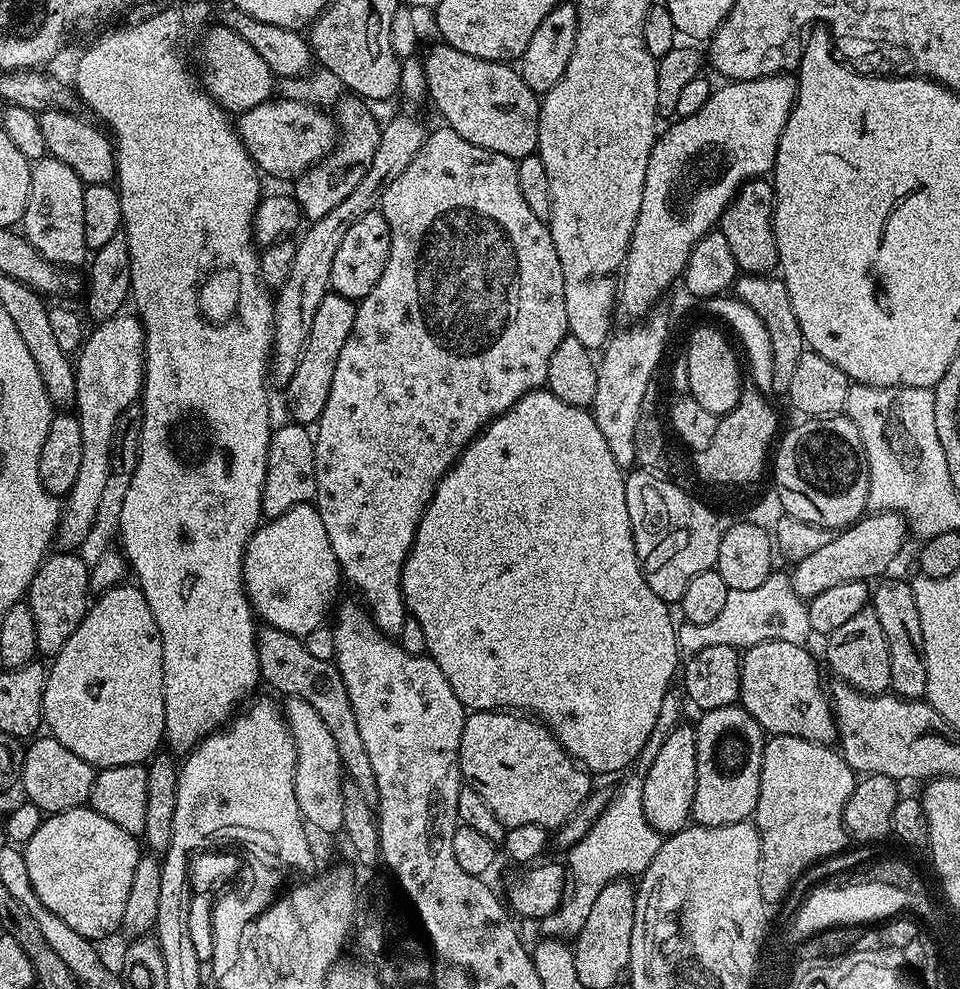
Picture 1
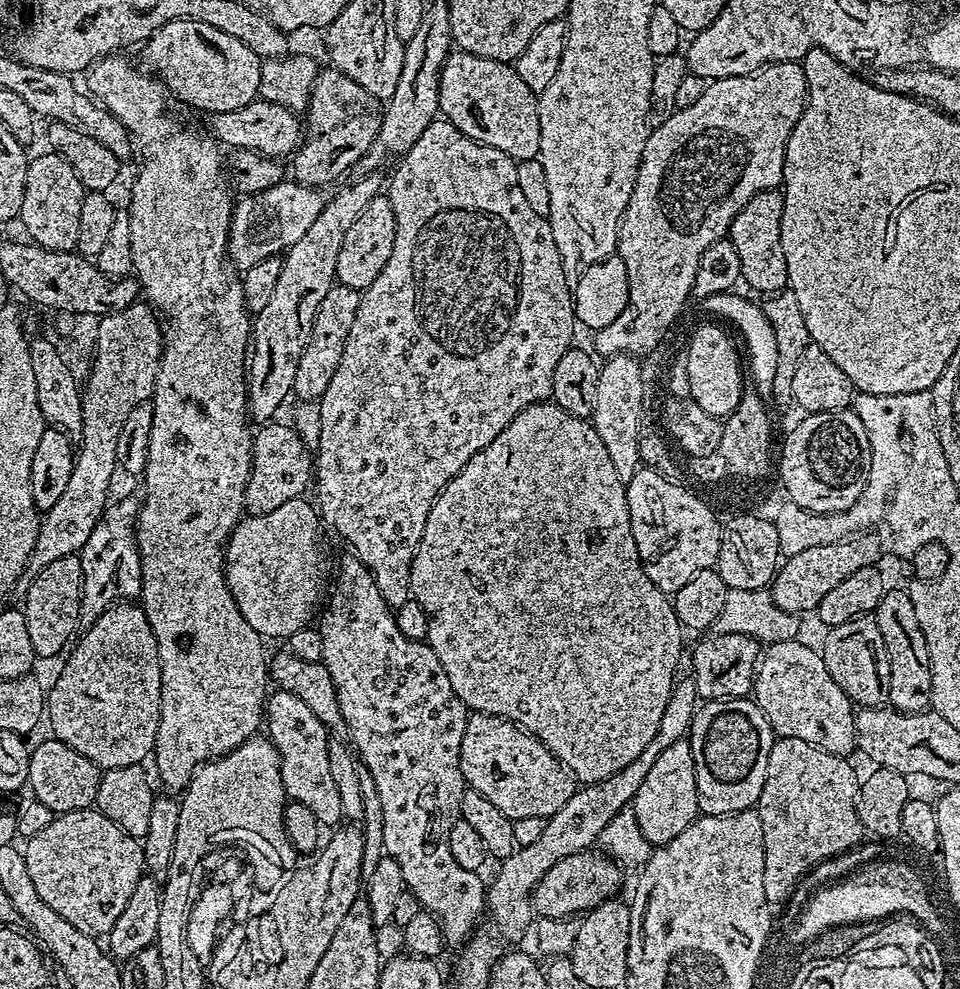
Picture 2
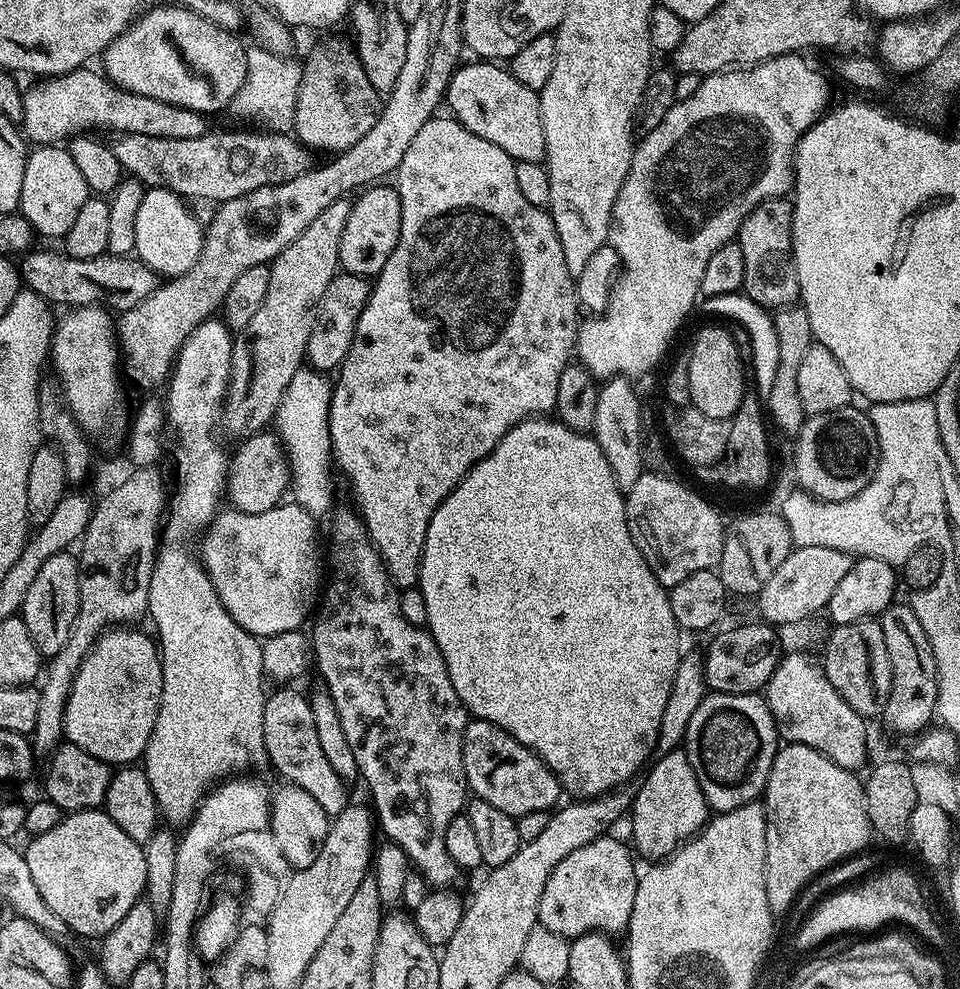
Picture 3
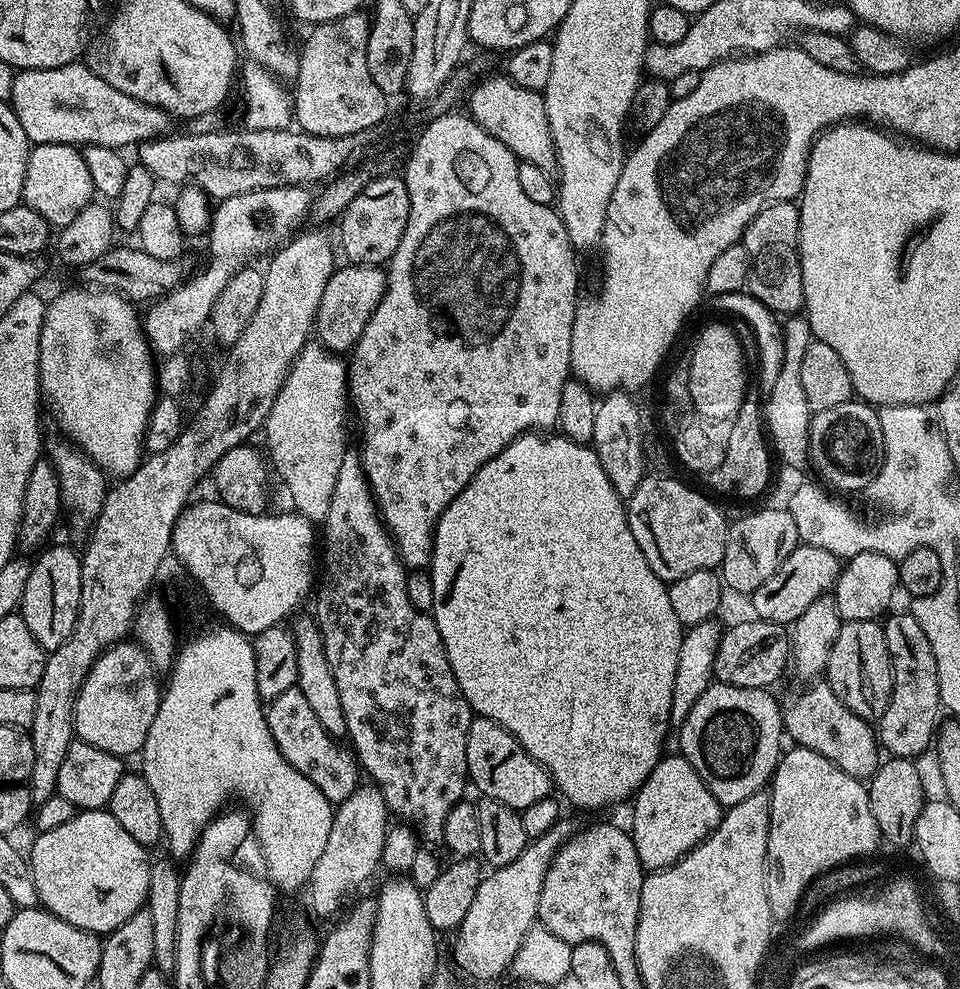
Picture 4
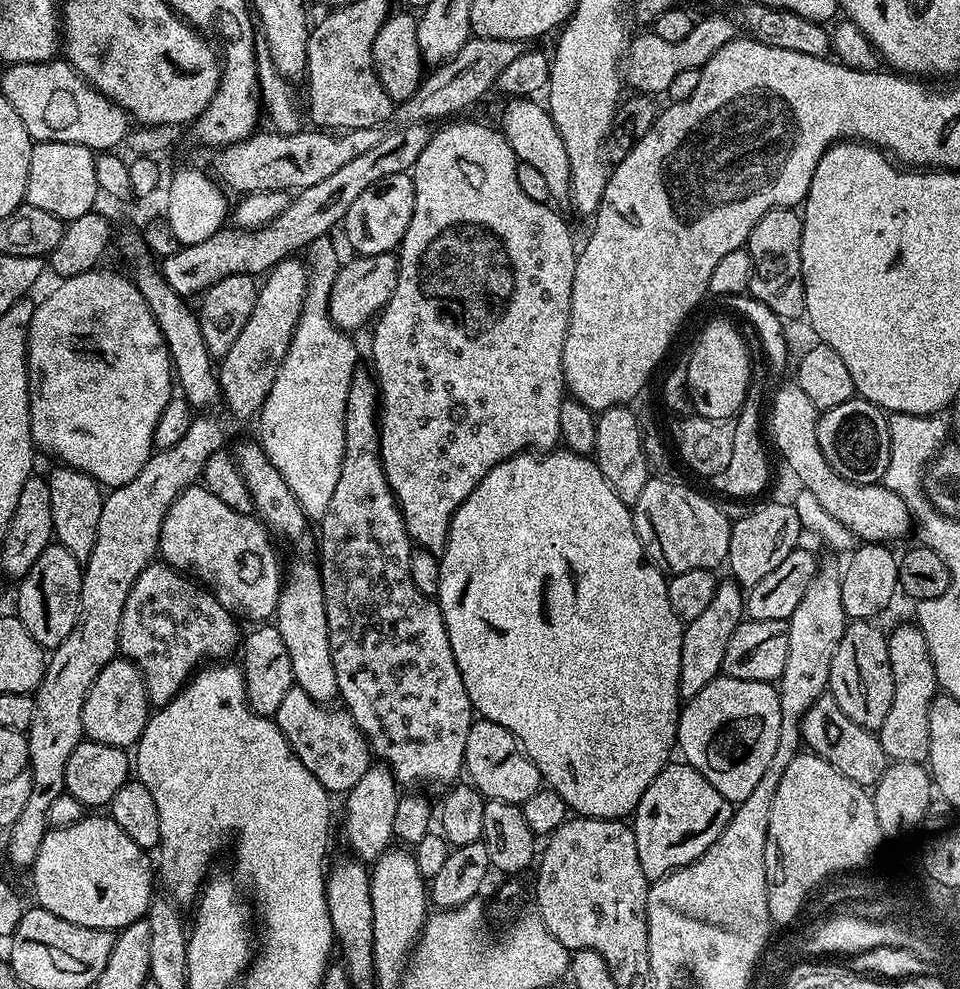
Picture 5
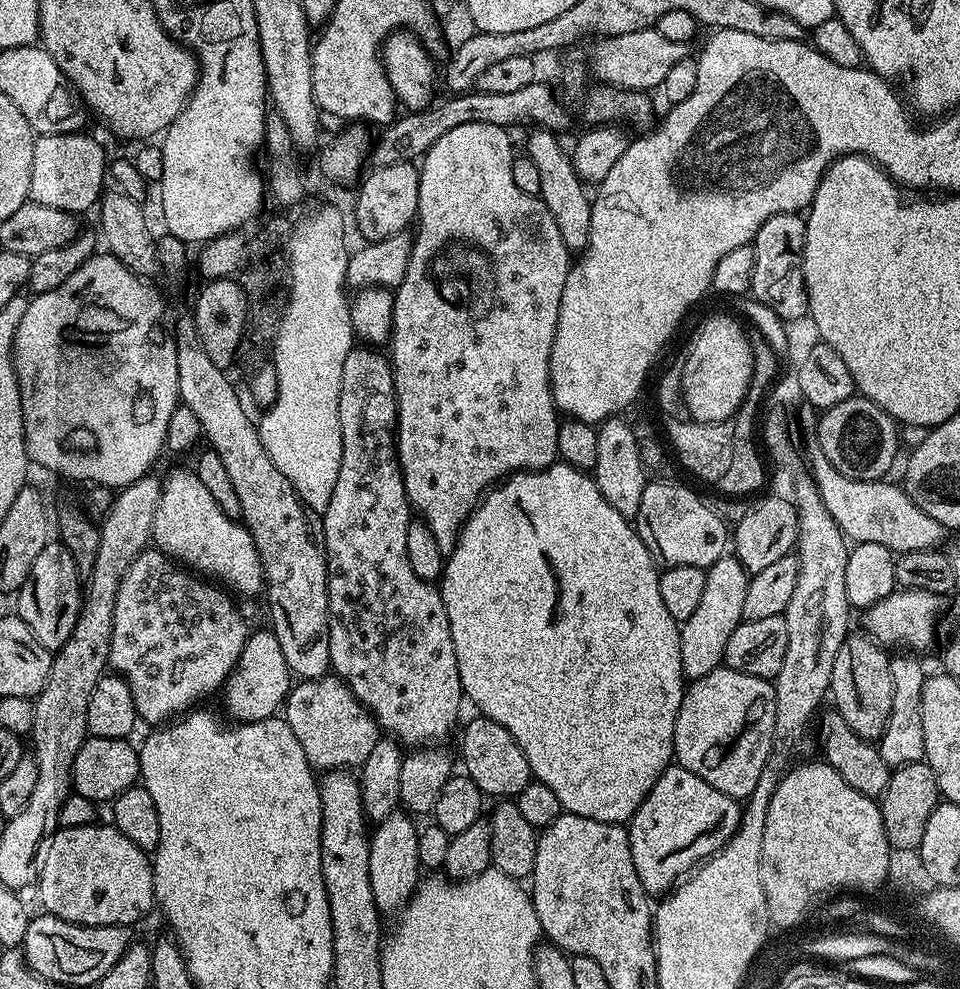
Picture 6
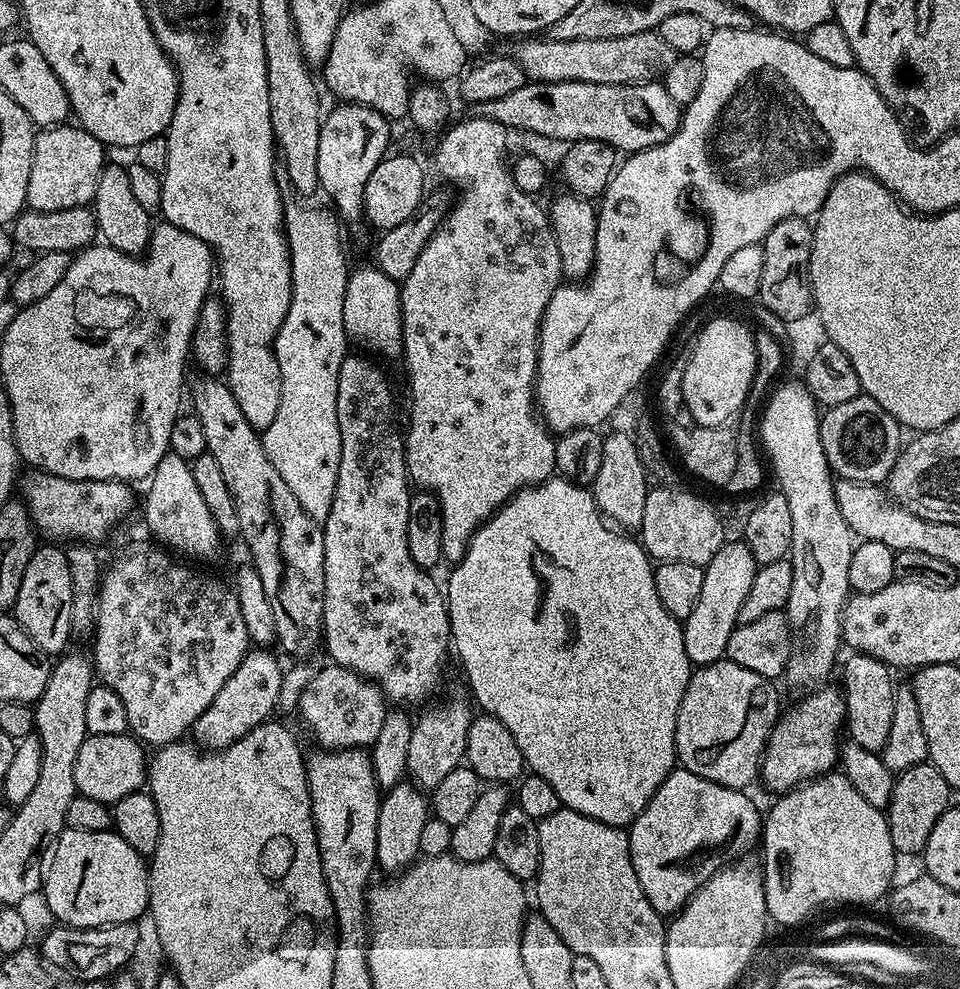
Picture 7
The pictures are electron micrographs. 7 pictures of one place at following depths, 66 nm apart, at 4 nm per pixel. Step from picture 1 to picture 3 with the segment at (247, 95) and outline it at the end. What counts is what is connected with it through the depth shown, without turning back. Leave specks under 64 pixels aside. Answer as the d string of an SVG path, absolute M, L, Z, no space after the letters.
M154 8L103 52L103 71L107 79L126 92L213 114L219 108L227 109L246 82L248 53L245 45L240 45L240 38L185 8Z

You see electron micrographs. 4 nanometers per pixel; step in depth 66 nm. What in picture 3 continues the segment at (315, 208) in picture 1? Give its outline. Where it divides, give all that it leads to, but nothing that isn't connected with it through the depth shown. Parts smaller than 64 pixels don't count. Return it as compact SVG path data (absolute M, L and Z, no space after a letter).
M328 48L303 61L302 82L294 114L294 136L305 148L339 154L358 142L378 122L382 94L366 78L362 62L348 48Z

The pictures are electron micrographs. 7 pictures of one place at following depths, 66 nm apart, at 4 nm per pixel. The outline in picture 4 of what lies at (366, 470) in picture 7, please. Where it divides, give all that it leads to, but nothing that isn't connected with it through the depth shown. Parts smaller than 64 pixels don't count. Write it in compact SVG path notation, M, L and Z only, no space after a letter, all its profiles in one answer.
M345 455L342 466L338 470L338 482L334 482L334 498L330 498L330 514L322 521L322 548L324 544L324 577L319 577L316 596L316 612L314 619L320 628L322 646L326 652L326 662L330 674L334 676L334 686L338 688L338 702L342 702L342 714L346 722L346 740L352 743L351 751L358 761L359 767L368 771L368 776L373 785L380 789L382 798L386 802L389 813L393 817L401 816L401 821L407 822L418 833L419 839L425 845L432 846L444 834L446 814L455 804L465 799L464 784L469 783L468 767L466 766L466 738L474 719L474 713L466 698L460 692L458 682L450 670L450 662L446 658L446 650L442 646L442 638L438 634L438 626L433 622L428 612L420 612L411 604L407 597L406 569L400 562L396 552L396 545L392 543L380 513L376 506L376 499L372 496L372 487L364 476L364 465L357 455Z

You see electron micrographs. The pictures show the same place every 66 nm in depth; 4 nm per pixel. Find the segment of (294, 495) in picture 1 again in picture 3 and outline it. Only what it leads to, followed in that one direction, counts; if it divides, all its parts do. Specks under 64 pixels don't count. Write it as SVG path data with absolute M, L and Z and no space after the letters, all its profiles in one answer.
M275 431L253 432L239 441L240 449L231 455L226 485L226 500L237 512L262 514L285 499L292 482L288 454Z

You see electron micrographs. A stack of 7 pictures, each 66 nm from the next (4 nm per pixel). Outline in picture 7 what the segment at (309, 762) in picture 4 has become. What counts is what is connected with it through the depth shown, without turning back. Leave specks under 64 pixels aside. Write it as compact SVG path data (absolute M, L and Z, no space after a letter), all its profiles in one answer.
M329 663L328 668L316 672L312 681L300 692L300 716L308 720L308 728L317 740L319 747L324 750L337 748L363 748L367 749L378 738L382 730L382 722L386 722L386 714L390 711L386 697L377 684L372 683L367 676L359 676L341 664Z

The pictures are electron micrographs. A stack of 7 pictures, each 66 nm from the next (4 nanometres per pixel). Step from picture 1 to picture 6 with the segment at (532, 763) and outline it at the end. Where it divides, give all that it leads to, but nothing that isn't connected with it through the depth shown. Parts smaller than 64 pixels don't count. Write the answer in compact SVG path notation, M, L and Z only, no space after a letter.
M476 714L460 736L460 756L464 759L463 771L475 782L485 797L514 798L533 779L526 754L514 742L510 730L498 726L490 717Z

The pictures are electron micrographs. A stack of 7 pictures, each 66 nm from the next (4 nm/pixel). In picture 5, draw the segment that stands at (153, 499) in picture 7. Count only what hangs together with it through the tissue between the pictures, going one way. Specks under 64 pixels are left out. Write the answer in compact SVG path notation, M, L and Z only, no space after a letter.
M193 486L183 488L166 510L158 556L213 592L233 616L264 622L275 613L282 583L282 560L280 564L272 553L271 542L268 529L255 515L230 510L208 488Z

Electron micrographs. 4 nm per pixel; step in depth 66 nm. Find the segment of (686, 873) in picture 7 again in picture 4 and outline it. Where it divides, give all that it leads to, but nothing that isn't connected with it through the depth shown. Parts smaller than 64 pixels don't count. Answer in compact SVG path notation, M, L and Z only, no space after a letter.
M683 754L665 755L654 766L632 804L630 835L645 869L659 870L671 864L702 843L708 833L720 824L722 806L702 782L698 770L690 766Z

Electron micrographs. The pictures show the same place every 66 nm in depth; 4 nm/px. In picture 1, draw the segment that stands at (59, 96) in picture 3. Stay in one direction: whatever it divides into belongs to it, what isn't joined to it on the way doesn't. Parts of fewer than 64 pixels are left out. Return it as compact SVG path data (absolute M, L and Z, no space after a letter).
M273 98L239 113L234 127L257 169L265 177L295 181L319 164L337 143L338 129L333 117L326 113L319 107L297 100Z

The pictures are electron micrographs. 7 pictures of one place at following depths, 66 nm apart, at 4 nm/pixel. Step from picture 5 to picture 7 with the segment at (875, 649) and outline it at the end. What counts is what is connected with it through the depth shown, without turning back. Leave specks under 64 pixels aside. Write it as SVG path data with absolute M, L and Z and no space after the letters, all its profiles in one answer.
M853 651L844 664L844 713L846 736L851 743L871 752L883 753L890 739L890 726L894 723L894 698L896 688L892 684L893 673L888 665L864 652Z

